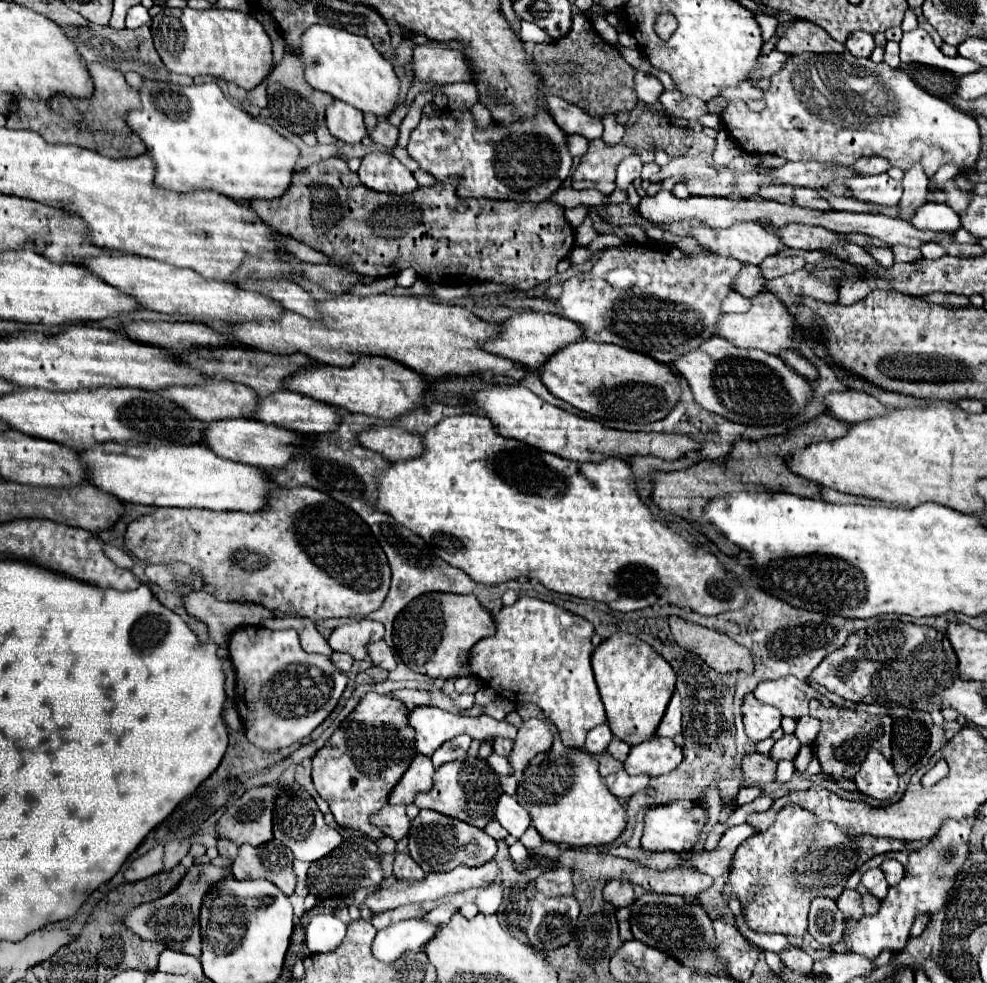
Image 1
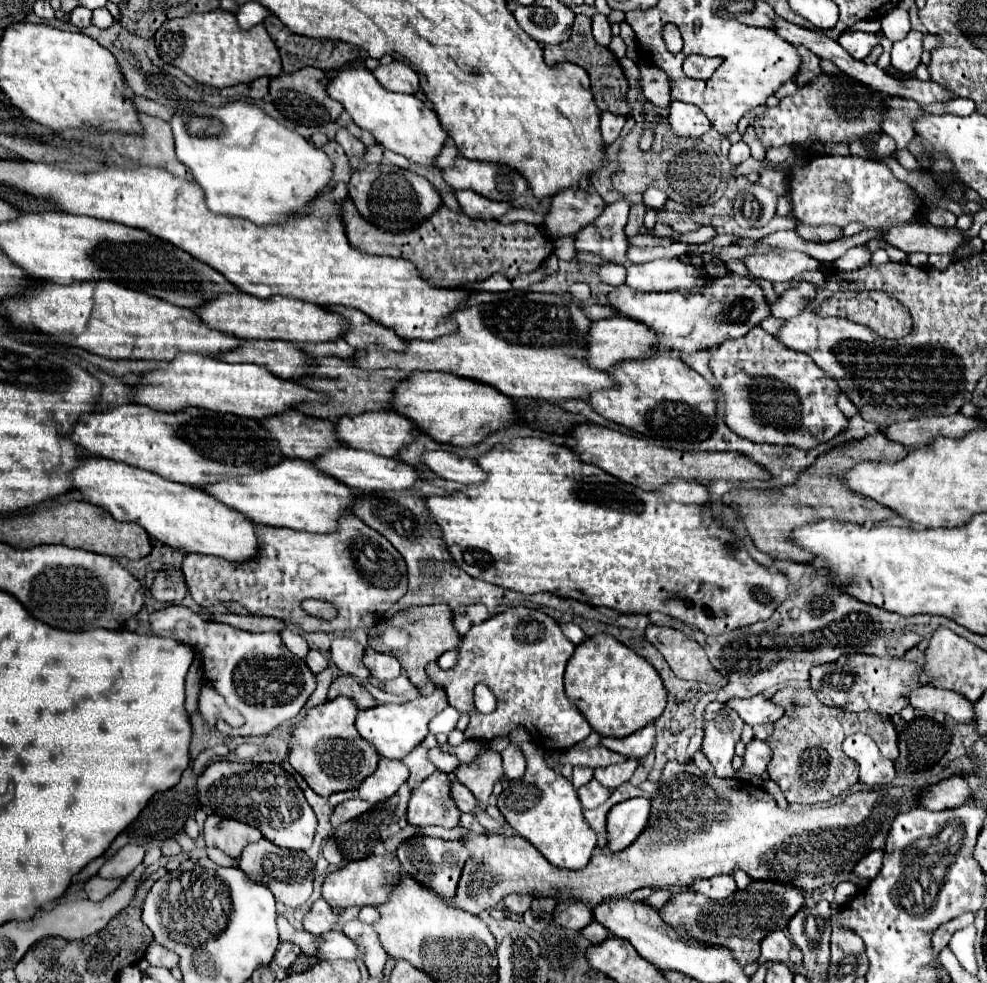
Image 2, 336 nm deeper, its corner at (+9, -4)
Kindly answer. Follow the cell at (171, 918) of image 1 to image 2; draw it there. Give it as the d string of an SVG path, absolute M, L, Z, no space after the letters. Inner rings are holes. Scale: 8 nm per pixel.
M151 943L145 951L145 959L149 961L149 965L155 965L155 967L177 967L179 963L179 955L161 947L161 945L155 945Z

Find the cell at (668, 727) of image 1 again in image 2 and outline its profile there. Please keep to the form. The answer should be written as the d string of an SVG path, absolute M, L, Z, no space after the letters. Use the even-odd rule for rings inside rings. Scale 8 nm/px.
M651 723L651 725L643 727L643 729L639 729L637 733L629 735L629 737L621 737L621 739L601 737L599 745L607 747L607 749L611 749L615 753L621 753L621 755L625 755L629 759L643 759L651 751L651 747L655 745L655 725Z

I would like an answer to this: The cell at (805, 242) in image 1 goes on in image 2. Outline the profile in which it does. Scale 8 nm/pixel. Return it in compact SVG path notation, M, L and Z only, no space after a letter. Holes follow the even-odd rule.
M907 223L893 227L891 231L885 233L885 241L905 253L955 253L967 239L963 233L953 227L953 229L941 229L933 227L929 223Z

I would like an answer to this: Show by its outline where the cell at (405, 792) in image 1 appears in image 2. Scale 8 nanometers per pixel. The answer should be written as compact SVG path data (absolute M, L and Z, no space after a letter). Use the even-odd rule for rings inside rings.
M379 759L379 765L371 777L367 777L359 789L357 795L369 803L379 803L389 799L409 777L409 769L405 767L403 761L395 759Z

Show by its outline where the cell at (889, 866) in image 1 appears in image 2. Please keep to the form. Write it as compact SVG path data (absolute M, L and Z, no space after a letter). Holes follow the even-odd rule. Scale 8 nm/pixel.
M871 851L871 853L867 853L867 857L863 857L859 861L859 865L855 865L853 873L857 877L871 879L881 871L881 865L883 865L883 851Z

